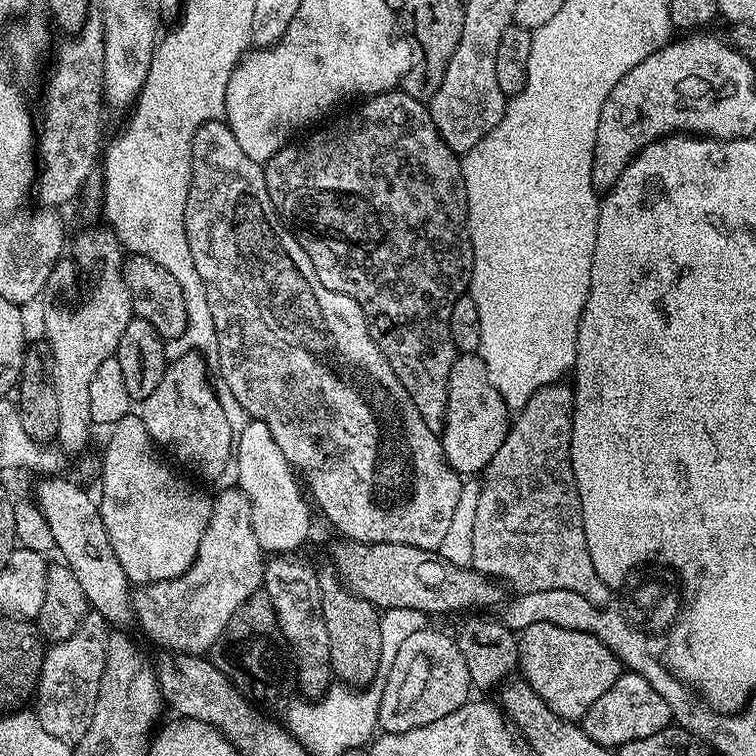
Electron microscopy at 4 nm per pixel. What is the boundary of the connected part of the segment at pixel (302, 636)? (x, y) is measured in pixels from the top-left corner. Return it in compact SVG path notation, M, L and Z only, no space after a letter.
M272 554L267 557L264 566L264 582L262 590L270 594L274 602L276 617L280 623L282 634L288 639L296 662L296 683L299 691L304 691L308 698L316 698L324 689L333 683L332 663L330 662L330 634L326 634L326 622L322 618L322 594L316 577L317 569L311 568L296 554Z

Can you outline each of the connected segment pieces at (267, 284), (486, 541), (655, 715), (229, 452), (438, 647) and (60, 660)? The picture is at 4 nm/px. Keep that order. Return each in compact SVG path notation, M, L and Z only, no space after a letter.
M224 120L206 122L192 139L192 177L186 198L184 225L186 240L190 242L190 254L194 254L194 266L202 282L206 282L206 298L210 302L210 314L214 318L223 387L228 388L230 394L234 394L234 398L238 398L238 402L248 411L251 419L261 420L266 422L266 426L270 426L270 434L274 434L278 450L286 454L288 465L302 477L318 512L320 507L321 514L341 532L339 535L350 540L357 540L363 544L394 542L418 546L422 550L439 550L442 537L446 535L446 529L454 518L454 510L458 507L458 498L462 494L462 477L446 462L439 435L430 431L426 422L422 422L422 414L414 410L414 402L410 402L406 386L398 382L390 362L386 362L379 346L374 342L362 306L358 306L354 298L338 294L334 290L326 290L326 286L318 282L318 274L314 274L314 266L310 258L306 258L306 250L298 246L292 232L284 225L284 221L280 219L276 208L270 202L263 167L242 151L242 146L238 146L238 138L234 138Z
M557 382L542 386L526 402L524 408L519 409L520 416L511 421L506 438L494 454L494 458L482 473L482 483L480 486L480 497L478 498L478 510L474 514L474 550L472 551L471 567L476 568L482 574L491 576L493 580L503 582L509 589L517 593L533 592L534 590L574 590L574 594L582 594L582 598L587 598L597 606L604 606L613 599L613 589L602 578L598 578L598 570L594 570L594 562L590 562L590 550L586 546L586 534L584 533L584 523L582 522L582 510L580 509L580 495L576 489L576 479L574 470L570 462L570 442L572 441L572 394L573 389L567 388L567 383Z
M624 670L621 671L618 682L614 682L614 686L610 686L610 690L606 690L606 694L602 694L594 706L590 706L583 718L582 727L591 740L604 748L616 750L626 742L634 742L634 738L658 734L658 730L667 728L672 723L670 706L666 706L662 694L658 694L658 690L654 690L646 678Z
M189 354L171 361L162 382L158 382L158 390L154 390L154 394L139 405L138 415L153 444L163 449L169 457L177 456L190 471L212 480L233 463L234 433L226 422L226 414L222 414L217 389L208 385L205 361L195 359L200 358Z
M428 626L421 632L410 634L410 638L398 646L390 667L392 669L382 680L380 689L379 727L384 732L402 734L406 730L438 722L438 718L446 718L446 714L454 714L458 706L467 704L470 699L468 691L474 688L470 670L466 670L466 658L456 645L455 635L431 632Z
M89 610L86 618L82 618L82 626L78 626L78 630L74 630L74 634L70 634L70 638L55 641L45 651L40 680L36 684L34 711L38 722L42 722L43 728L49 734L54 734L54 738L75 742L82 738L82 734L86 734L86 730L90 730L90 718L94 718L94 706L98 702L98 690L106 670L109 639L108 621L102 618L100 612Z

